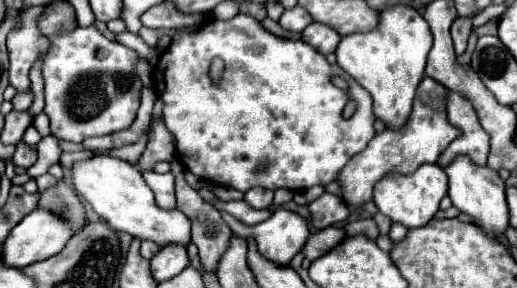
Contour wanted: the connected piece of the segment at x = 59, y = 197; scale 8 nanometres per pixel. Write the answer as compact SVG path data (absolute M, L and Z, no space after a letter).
M60 182L58 186L54 186L46 192L40 192L38 206L52 210L52 212L60 214L62 218L66 218L68 222L72 222L74 232L78 232L86 224L86 212L84 212L84 206L80 204L78 194L72 188L68 188L64 182Z

